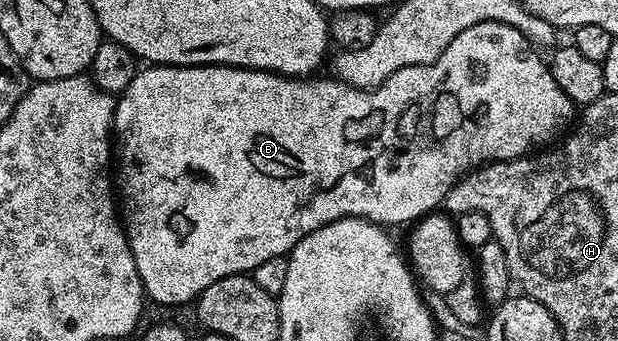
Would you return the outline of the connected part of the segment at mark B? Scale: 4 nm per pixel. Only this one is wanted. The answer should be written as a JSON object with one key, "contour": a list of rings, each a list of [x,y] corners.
{"contour":[[[483,21],[479,25],[471,25],[471,29],[463,29],[463,33],[459,33],[459,37],[455,37],[455,41],[451,41],[451,45],[447,45],[447,49],[443,49],[435,61],[399,69],[391,73],[383,85],[369,91],[347,85],[336,77],[290,77],[276,75],[273,71],[256,71],[250,67],[142,66],[131,85],[127,85],[127,89],[116,96],[113,135],[115,195],[119,200],[119,218],[135,257],[135,269],[139,269],[146,296],[165,307],[173,307],[176,303],[192,304],[203,293],[203,289],[207,289],[207,285],[215,285],[215,281],[223,281],[223,277],[251,273],[263,265],[263,261],[271,261],[271,257],[288,256],[293,247],[303,241],[303,237],[340,219],[367,219],[382,225],[412,224],[436,212],[444,204],[449,190],[470,171],[501,159],[520,159],[522,155],[530,154],[531,148],[544,148],[556,131],[564,132],[574,122],[575,104],[571,97],[567,97],[567,93],[563,93],[563,89],[559,89],[559,85],[555,85],[555,77],[549,72],[548,62],[544,58],[541,60],[541,55],[542,52],[527,37],[523,37],[519,29],[511,29],[511,25],[503,25],[499,21]]]}

